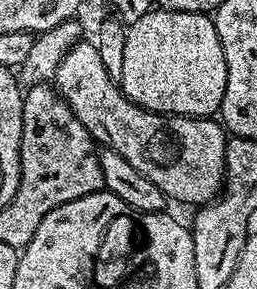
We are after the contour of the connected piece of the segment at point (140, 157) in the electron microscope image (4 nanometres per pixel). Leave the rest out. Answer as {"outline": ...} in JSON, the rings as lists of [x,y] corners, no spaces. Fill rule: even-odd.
{"outline":[[[78,42],[56,68],[52,85],[68,108],[88,128],[95,143],[120,152],[136,172],[141,172],[166,194],[167,199],[197,208],[213,202],[222,193],[226,177],[224,148],[227,131],[213,117],[189,118],[183,114],[157,114],[130,101],[121,85],[104,68],[95,43]]]}

